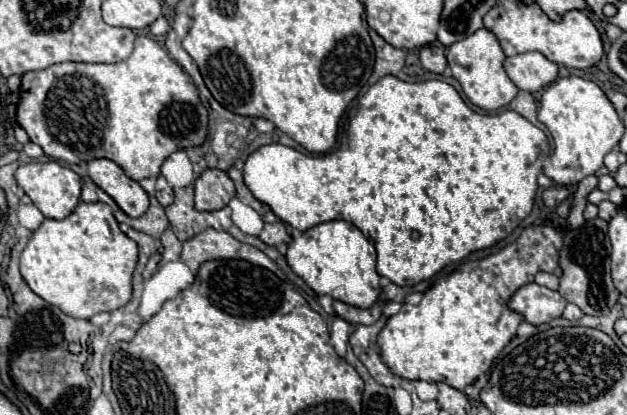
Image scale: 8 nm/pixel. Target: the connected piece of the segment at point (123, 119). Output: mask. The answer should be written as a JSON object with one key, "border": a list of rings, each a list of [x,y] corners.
{"border":[[[139,35],[129,59],[113,65],[59,63],[43,71],[25,73],[19,89],[17,123],[47,157],[69,165],[79,165],[93,159],[111,159],[133,181],[159,177],[159,169],[171,153],[201,145],[207,137],[207,109],[201,105],[195,85],[149,35]]]}

